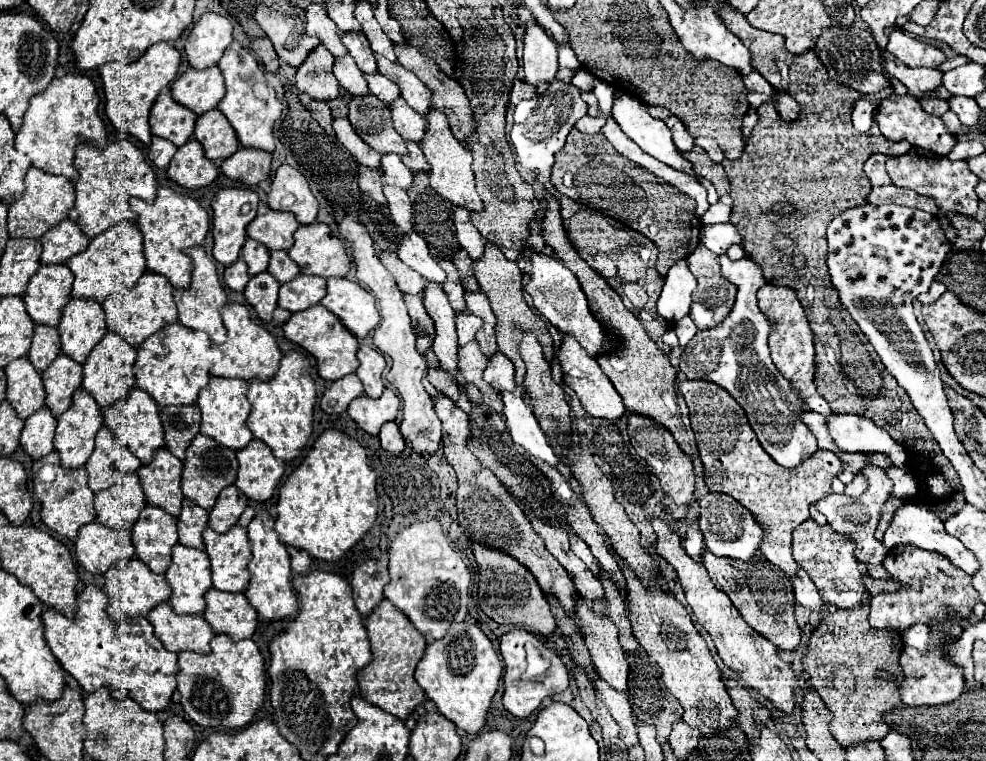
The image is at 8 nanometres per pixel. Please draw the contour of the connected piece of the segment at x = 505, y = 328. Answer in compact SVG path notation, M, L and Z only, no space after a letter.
M486 245L486 253L482 257L482 261L474 261L474 275L480 283L480 289L486 293L486 297L490 299L490 305L492 305L492 311L498 319L496 323L496 339L498 339L498 349L514 363L516 367L516 387L522 395L526 395L526 387L524 387L524 375L526 375L526 367L524 367L524 361L520 357L520 343L524 339L526 333L532 333L542 349L544 349L544 357L548 363L552 363L554 359L554 343L552 343L552 335L544 323L544 319L540 319L530 307L528 303L524 301L524 291L522 291L522 273L518 269L518 265L514 261L508 261L502 251L496 247L496 245Z

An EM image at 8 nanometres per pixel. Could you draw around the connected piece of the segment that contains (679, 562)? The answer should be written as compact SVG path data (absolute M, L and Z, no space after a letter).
M660 519L652 521L652 527L658 535L658 545L656 551L660 557L664 557L678 573L678 581L684 587L688 605L694 611L696 621L712 635L714 645L718 649L720 659L752 689L756 689L762 697L774 703L776 709L784 713L794 713L796 707L796 691L800 691L800 681L796 673L778 657L778 649L764 639L760 633L756 633L740 615L740 611L732 605L732 601L722 593L720 589L714 587L714 583L708 577L708 571L704 569L702 563L694 563L692 557L686 555L682 549L680 537Z

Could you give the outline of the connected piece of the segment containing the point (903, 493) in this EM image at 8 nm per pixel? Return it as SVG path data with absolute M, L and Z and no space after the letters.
M890 467L888 477L894 481L892 487L892 495L900 497L900 499L914 499L918 495L918 481L916 477L910 473L910 469L902 469L902 467Z

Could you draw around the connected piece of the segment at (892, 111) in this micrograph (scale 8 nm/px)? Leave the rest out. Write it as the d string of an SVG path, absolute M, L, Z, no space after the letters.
M890 95L878 105L878 127L890 141L908 141L916 147L946 155L946 145L936 145L940 117L926 113L916 97Z

